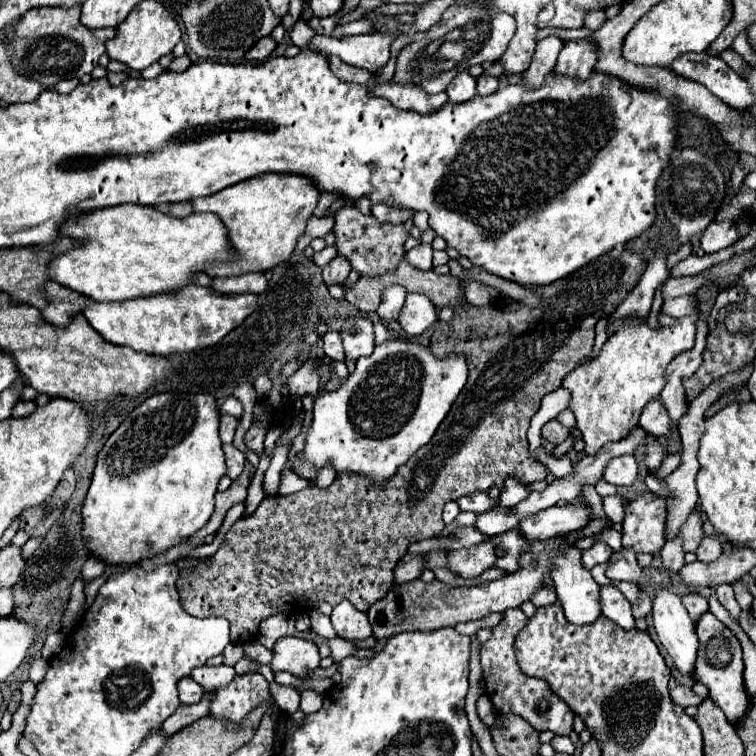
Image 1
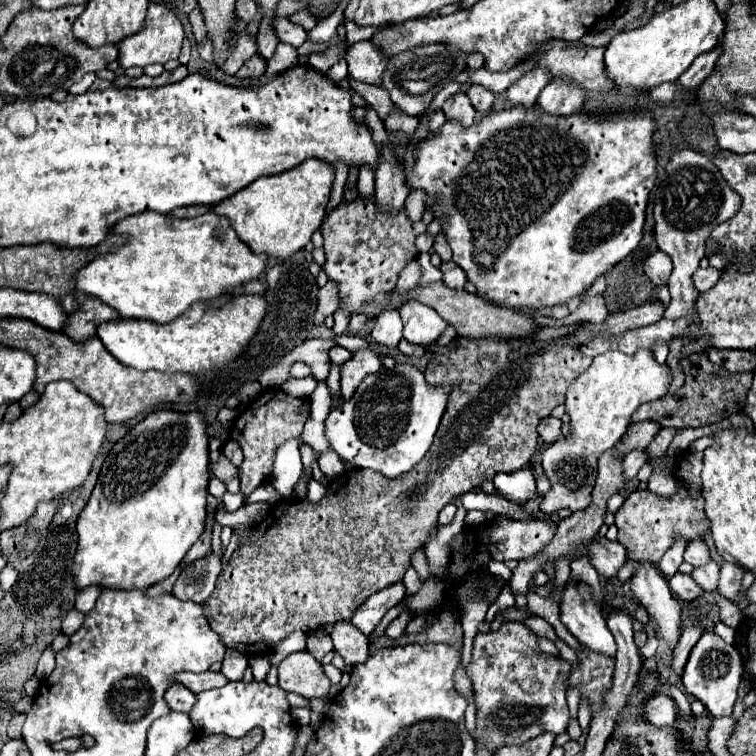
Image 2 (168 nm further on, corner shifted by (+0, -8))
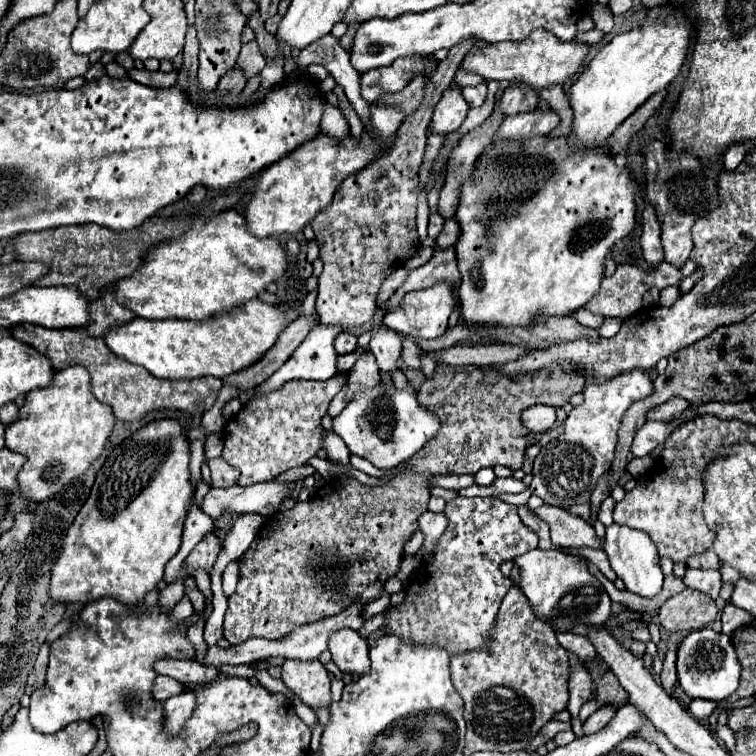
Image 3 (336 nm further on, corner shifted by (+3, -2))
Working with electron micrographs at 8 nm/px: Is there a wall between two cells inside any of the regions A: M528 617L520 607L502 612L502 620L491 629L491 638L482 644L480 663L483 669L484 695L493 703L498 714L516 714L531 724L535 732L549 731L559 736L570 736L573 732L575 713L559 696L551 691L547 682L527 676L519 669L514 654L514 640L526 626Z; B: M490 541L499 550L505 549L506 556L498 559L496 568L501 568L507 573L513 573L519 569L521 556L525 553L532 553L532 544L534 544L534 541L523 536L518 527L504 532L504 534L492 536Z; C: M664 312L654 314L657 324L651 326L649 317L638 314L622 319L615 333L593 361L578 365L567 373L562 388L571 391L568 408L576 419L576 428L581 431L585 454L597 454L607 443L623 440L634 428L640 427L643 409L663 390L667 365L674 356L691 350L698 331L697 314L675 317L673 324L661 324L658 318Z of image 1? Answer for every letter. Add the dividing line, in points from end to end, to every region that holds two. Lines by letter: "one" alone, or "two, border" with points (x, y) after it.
A: one
B: one
C: one

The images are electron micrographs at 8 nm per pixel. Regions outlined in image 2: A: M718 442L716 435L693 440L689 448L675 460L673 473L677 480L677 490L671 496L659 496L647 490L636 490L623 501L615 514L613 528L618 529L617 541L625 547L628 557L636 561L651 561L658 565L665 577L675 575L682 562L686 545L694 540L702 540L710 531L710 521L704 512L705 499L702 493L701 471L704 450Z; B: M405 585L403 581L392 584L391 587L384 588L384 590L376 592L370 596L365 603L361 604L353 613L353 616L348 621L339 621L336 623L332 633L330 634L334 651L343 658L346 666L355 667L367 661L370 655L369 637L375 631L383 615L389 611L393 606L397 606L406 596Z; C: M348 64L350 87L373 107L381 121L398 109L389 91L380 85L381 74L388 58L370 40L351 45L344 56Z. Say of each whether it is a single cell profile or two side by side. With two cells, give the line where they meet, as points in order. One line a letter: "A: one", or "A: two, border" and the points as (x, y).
A: two, border (687, 543), (679, 538), (658, 560), (658, 564)
B: two, border (347, 623), (356, 626), (368, 637)
C: two, border (348, 77), (364, 82), (379, 85)

